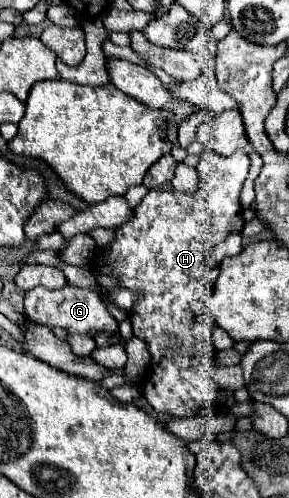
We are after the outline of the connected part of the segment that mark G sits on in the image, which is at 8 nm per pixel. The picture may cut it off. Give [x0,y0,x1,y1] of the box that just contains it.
[24,287,118,355]

